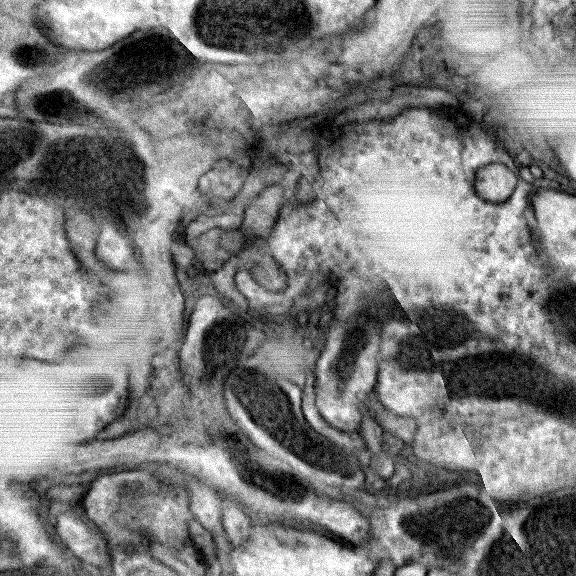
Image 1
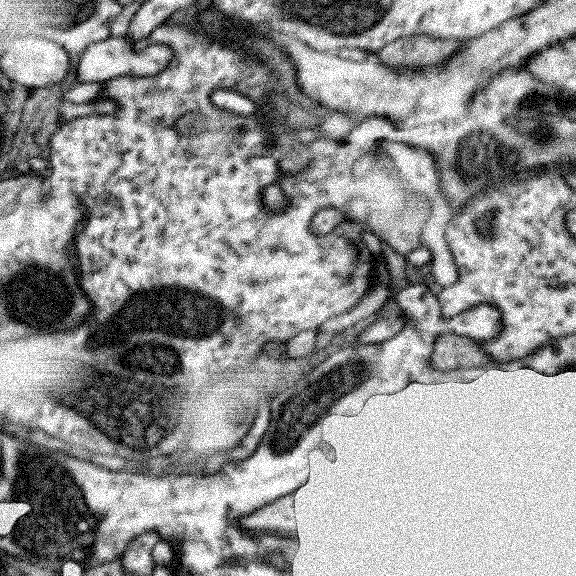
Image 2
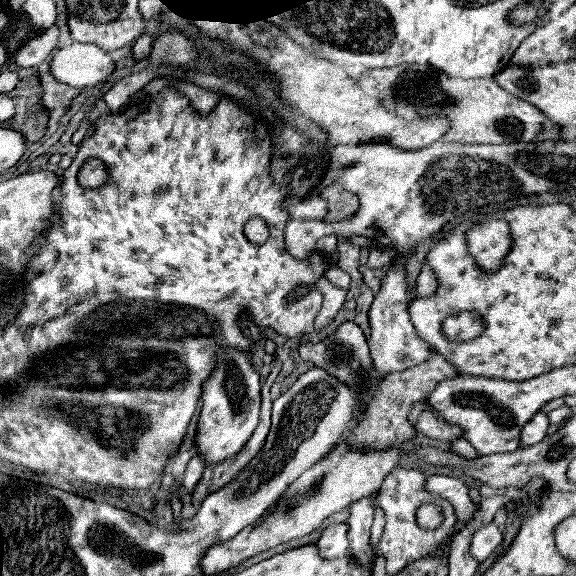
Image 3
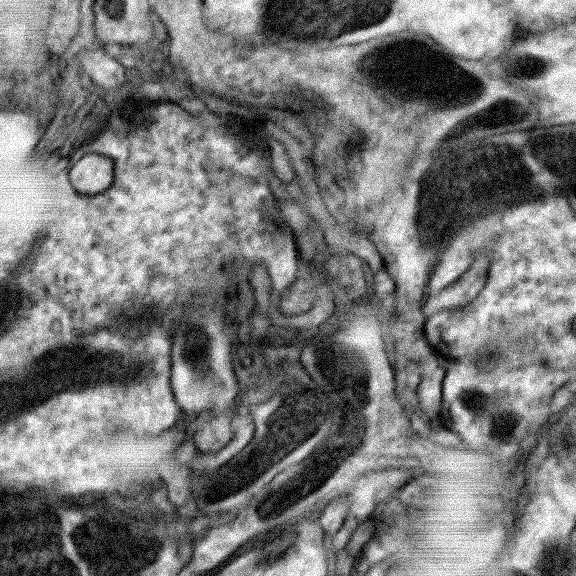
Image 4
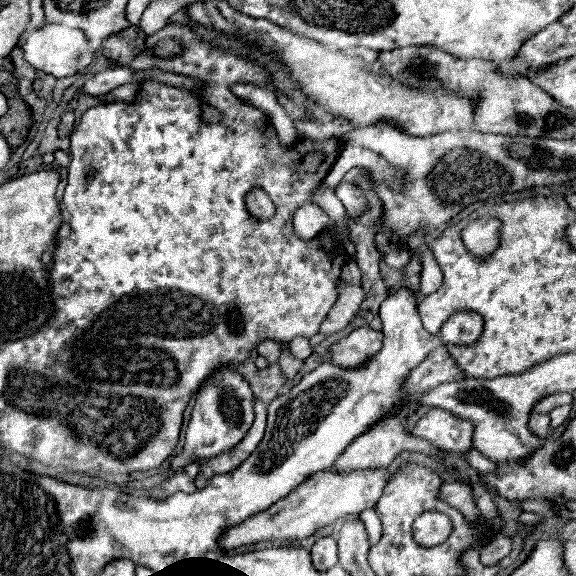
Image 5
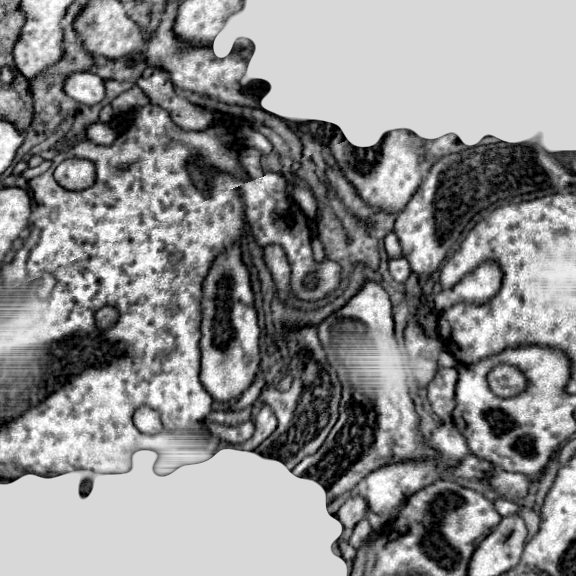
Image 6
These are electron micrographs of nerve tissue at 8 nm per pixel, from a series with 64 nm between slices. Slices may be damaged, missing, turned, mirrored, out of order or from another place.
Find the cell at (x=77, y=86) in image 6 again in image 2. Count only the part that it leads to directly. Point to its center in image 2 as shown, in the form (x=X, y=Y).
(x=37, y=63)

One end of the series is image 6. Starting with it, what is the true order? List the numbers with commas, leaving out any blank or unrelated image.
6, 4, 1, 3, 5, 2

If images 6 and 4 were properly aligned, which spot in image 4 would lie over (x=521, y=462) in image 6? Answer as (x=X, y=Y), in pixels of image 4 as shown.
(x=499, y=453)

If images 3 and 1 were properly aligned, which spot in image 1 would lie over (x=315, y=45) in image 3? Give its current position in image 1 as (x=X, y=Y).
(x=279, y=49)

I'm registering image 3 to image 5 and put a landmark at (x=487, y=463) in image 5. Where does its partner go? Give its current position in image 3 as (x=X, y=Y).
(x=482, y=459)

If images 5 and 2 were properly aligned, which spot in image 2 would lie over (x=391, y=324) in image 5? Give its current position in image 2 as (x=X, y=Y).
(x=405, y=313)

